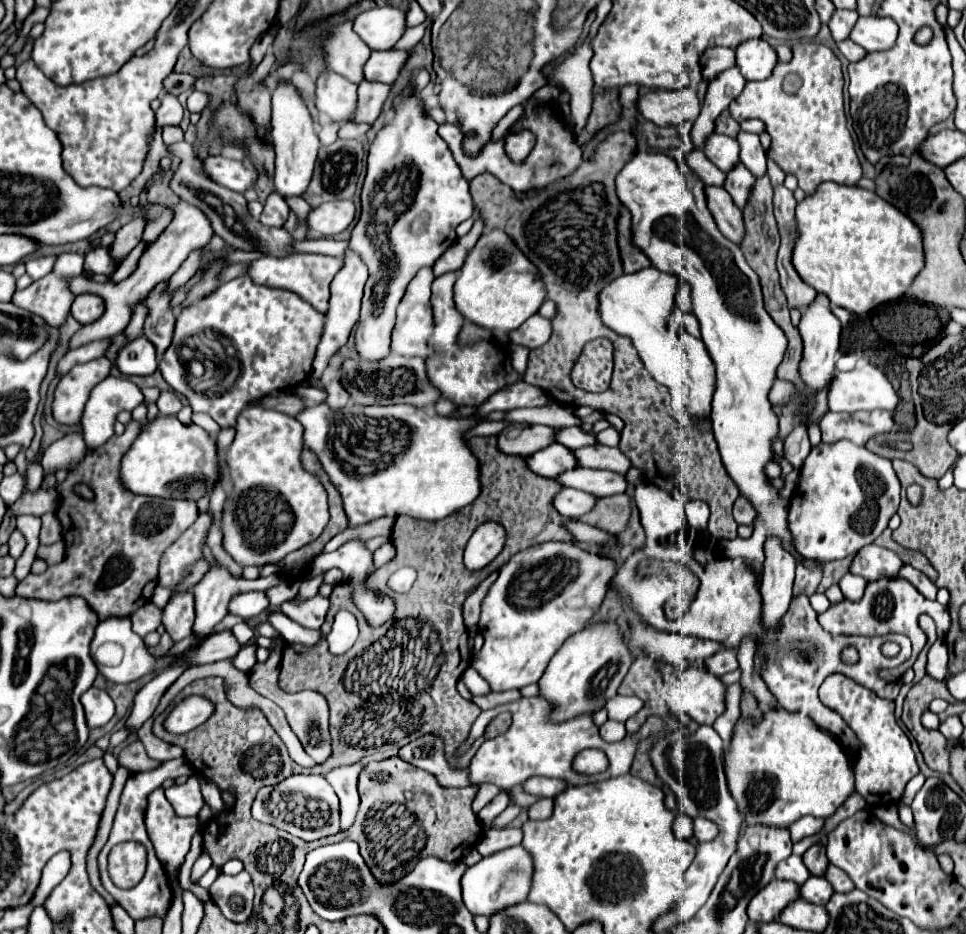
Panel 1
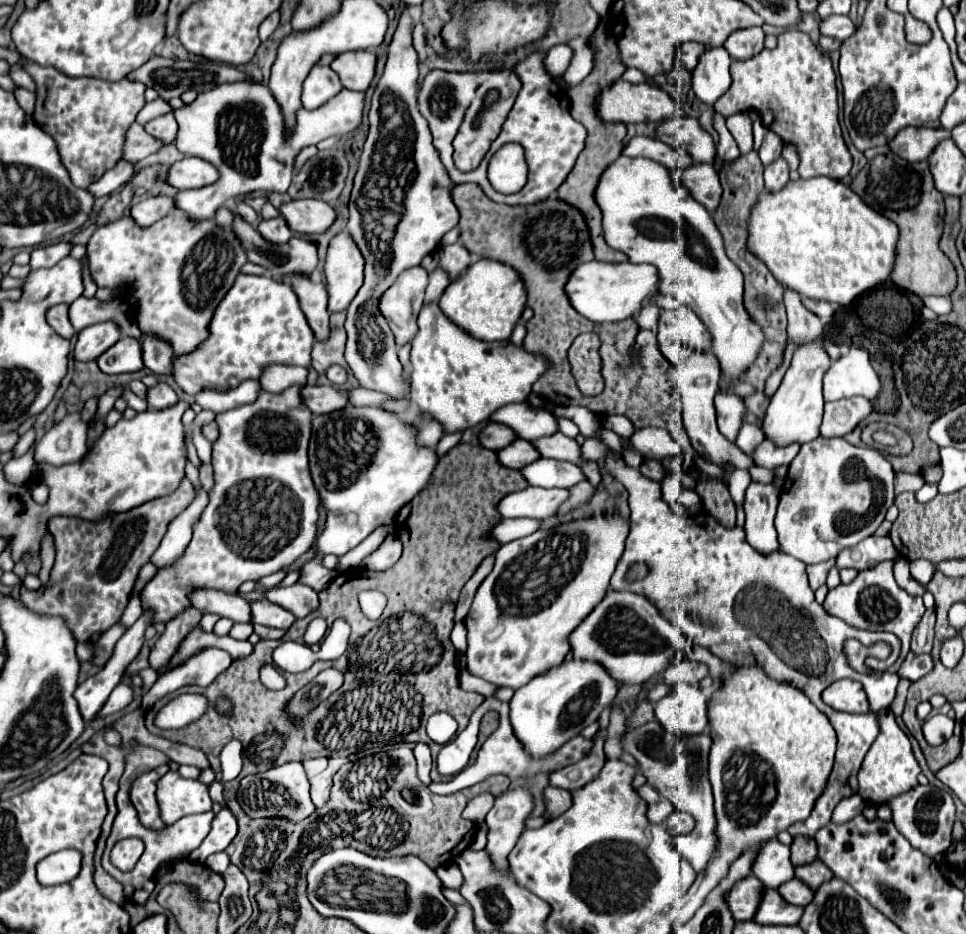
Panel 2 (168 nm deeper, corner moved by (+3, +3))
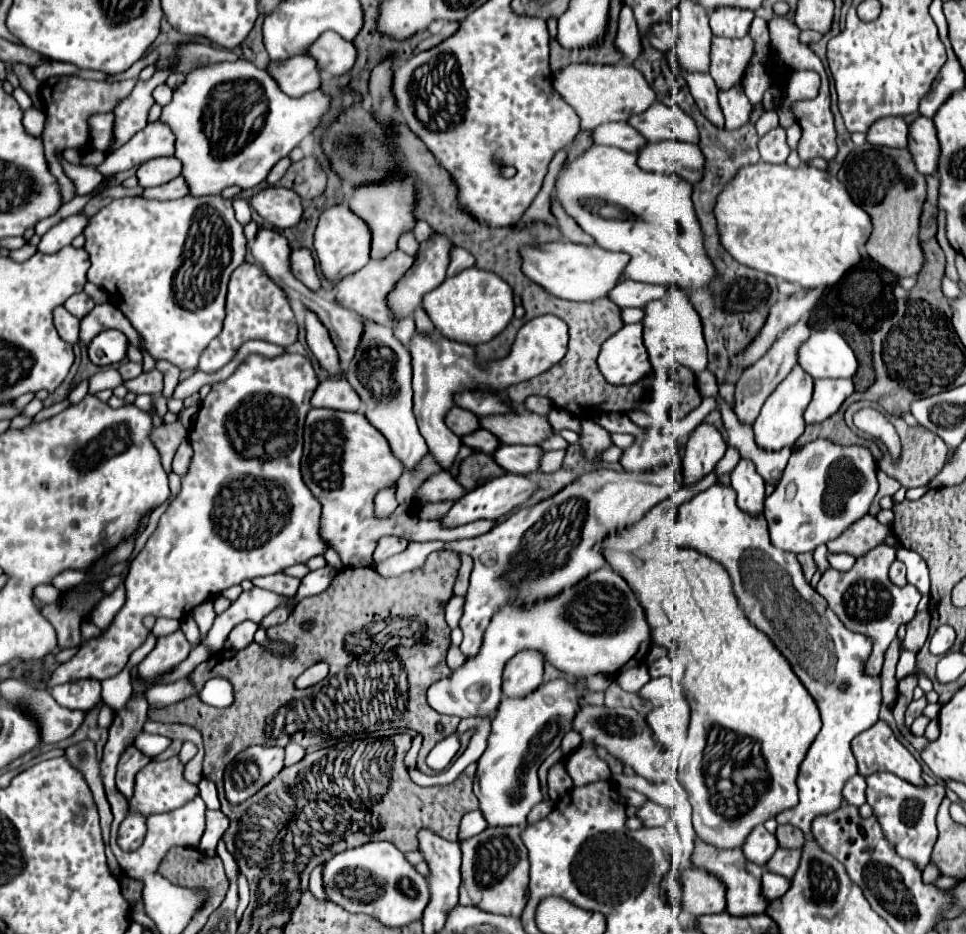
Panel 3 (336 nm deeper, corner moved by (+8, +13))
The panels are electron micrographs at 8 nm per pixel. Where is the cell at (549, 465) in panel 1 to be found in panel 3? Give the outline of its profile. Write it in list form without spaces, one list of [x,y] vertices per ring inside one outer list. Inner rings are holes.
[[[475,431],[475,435],[463,435],[461,437],[463,445],[471,447],[473,451],[481,451],[481,453],[493,453],[499,447],[499,439],[495,435],[491,435],[489,431]]]

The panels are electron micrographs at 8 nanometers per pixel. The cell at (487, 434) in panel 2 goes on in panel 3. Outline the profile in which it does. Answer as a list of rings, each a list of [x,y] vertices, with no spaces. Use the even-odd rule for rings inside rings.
[[[453,407],[453,409],[447,411],[447,415],[445,415],[445,425],[447,425],[455,435],[459,435],[459,437],[469,435],[469,433],[473,433],[473,431],[479,429],[477,417],[475,417],[473,413],[461,409],[461,407]]]

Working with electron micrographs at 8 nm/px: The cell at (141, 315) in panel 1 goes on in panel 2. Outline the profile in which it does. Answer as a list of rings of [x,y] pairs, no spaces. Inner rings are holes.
[[[80,295],[70,305],[70,321],[72,321],[72,327],[76,333],[82,331],[84,327],[90,327],[96,323],[114,321],[120,327],[122,337],[140,339],[140,335],[142,335],[138,329],[138,321],[130,313],[130,307],[120,297],[114,301],[100,301],[96,297],[88,299],[88,297]]]

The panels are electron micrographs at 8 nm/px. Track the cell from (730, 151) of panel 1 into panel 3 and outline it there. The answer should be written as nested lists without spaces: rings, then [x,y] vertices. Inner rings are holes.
[[[657,101],[641,115],[633,115],[627,123],[635,127],[647,141],[663,141],[663,139],[677,139],[687,143],[699,141],[695,121],[687,113],[683,113],[677,105],[667,107],[665,103]]]

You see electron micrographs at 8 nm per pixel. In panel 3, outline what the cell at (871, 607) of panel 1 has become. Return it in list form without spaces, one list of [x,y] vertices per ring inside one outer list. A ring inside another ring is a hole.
[[[877,545],[873,551],[859,557],[855,565],[845,573],[837,569],[827,569],[815,587],[817,593],[829,603],[833,613],[841,619],[841,623],[849,627],[849,631],[857,631],[873,639],[873,651],[865,661],[867,675],[881,673],[885,649],[895,639],[899,625],[909,623],[915,617],[917,603],[921,601],[921,593],[913,585],[907,585],[901,589],[889,581],[887,569],[893,561],[895,561],[895,547]]]

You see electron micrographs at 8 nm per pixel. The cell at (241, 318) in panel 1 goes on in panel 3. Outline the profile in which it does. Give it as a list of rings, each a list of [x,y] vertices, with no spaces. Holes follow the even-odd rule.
[[[243,263],[233,271],[229,281],[227,317],[223,323],[223,331],[203,351],[199,359],[199,369],[205,373],[213,373],[221,369],[225,363],[233,359],[237,347],[241,347],[241,343],[249,339],[261,339],[287,347],[297,341],[297,321],[285,293],[277,285],[273,285],[273,281],[257,265]]]

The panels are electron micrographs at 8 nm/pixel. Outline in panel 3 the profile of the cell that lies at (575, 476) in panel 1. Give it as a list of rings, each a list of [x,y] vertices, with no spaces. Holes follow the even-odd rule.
[[[501,445],[493,453],[493,461],[499,463],[509,473],[517,475],[529,475],[535,473],[539,467],[543,451],[539,447],[529,445]]]

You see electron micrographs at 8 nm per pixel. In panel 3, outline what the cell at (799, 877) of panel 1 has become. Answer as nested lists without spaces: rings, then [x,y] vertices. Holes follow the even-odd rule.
[[[763,825],[761,827],[755,827],[745,843],[743,843],[743,853],[745,857],[751,861],[751,863],[757,863],[757,865],[765,865],[771,855],[777,851],[779,843],[775,839],[775,835],[771,835]]]

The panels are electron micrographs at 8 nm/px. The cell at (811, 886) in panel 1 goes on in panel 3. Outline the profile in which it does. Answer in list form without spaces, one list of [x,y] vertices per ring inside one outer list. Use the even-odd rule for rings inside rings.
[[[765,871],[763,879],[761,879],[761,887],[763,887],[765,899],[771,901],[771,899],[777,899],[779,895],[783,895],[783,893],[789,889],[789,879]]]

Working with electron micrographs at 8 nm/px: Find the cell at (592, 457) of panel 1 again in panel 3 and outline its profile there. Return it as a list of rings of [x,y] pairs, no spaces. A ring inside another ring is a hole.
[[[525,413],[525,415],[485,415],[479,417],[481,429],[491,431],[501,439],[503,445],[533,445],[543,441],[551,433],[547,417]]]

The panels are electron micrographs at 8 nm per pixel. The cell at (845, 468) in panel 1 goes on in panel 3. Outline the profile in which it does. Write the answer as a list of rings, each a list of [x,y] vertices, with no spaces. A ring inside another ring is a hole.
[[[817,439],[813,443],[803,445],[801,449],[793,449],[779,485],[765,499],[765,507],[763,507],[763,515],[769,523],[771,543],[791,553],[815,551],[817,545],[839,537],[851,523],[861,519],[869,511],[869,505],[877,495],[877,489],[879,489],[877,463],[871,451],[865,447],[839,447],[835,443]]]

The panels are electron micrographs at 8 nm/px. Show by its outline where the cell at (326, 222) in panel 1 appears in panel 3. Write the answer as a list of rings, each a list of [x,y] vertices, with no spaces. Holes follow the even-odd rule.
[[[281,185],[261,189],[257,195],[249,199],[249,207],[277,229],[293,227],[303,213],[299,195],[295,195],[295,191],[289,191],[287,187]]]

